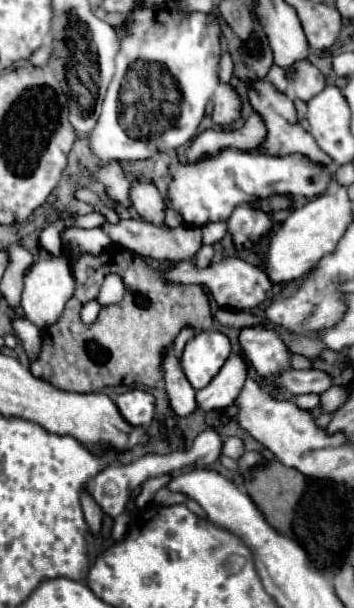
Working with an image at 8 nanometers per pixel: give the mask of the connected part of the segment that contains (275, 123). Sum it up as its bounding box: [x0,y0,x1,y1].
[248,80,332,164]

